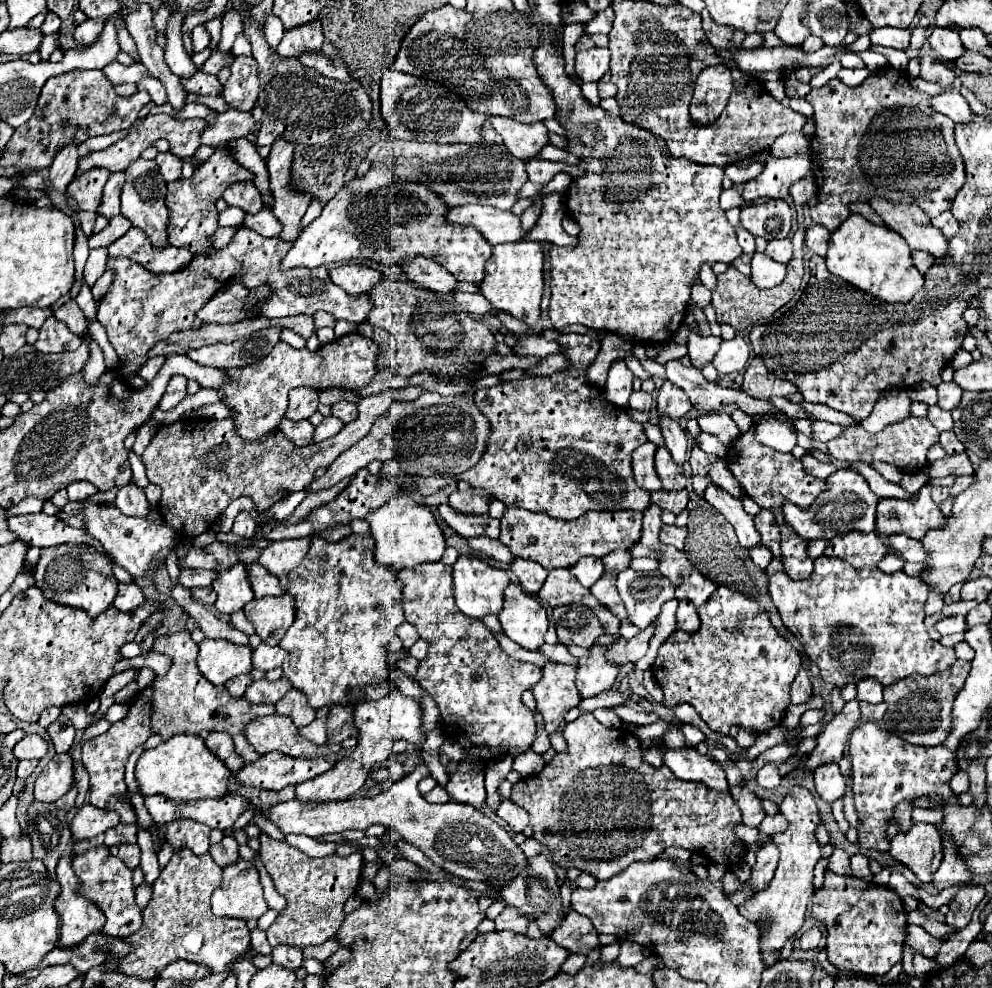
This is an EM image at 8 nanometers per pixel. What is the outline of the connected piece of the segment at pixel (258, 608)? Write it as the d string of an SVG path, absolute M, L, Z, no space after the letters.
M290 594L264 596L262 600L254 598L244 606L244 614L254 624L256 634L266 644L276 646L294 622L294 598Z

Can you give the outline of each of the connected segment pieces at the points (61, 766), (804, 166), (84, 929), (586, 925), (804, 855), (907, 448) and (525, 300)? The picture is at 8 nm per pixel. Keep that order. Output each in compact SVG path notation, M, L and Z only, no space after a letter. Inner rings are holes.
M56 754L42 774L36 778L34 800L38 802L56 802L72 786L72 756Z
M768 158L764 172L748 180L744 184L742 198L744 202L752 204L756 198L786 198L788 190L794 182L798 182L810 170L810 158Z
M72 856L60 858L56 866L58 882L62 884L62 892L54 902L56 912L60 914L60 948L74 948L82 944L90 934L102 932L102 926L106 922L102 910L98 906L92 906L88 898L80 898L76 894L76 874L72 870Z
M572 910L566 916L566 920L552 932L550 938L574 954L590 954L594 948L600 946L598 932L592 926L592 922L588 922L588 918Z
M794 786L784 798L784 802L780 804L780 814L786 816L790 826L786 832L772 836L776 838L776 844L780 848L780 860L778 860L776 874L764 890L760 890L750 902L744 902L738 908L740 914L754 924L768 922L766 928L760 926L760 952L762 952L762 962L766 968L774 966L780 960L784 942L802 928L806 906L814 892L812 890L814 866L820 860L820 844L814 838L814 830L820 824L820 816L818 816L814 796L806 788Z
M916 416L890 424L878 434L870 434L860 424L856 424L856 426L846 426L844 434L840 438L828 442L828 454L840 462L876 462L876 460L880 460L880 462L888 462L904 472L914 472L914 470L926 466L928 448L938 442L938 436L940 436L940 432L932 426L932 422L928 418L916 418Z
M514 242L498 244L492 252L492 258L486 262L486 278L480 284L484 298L498 306L498 310L522 320L530 328L538 326L540 320L540 302L544 292L544 250L540 242Z

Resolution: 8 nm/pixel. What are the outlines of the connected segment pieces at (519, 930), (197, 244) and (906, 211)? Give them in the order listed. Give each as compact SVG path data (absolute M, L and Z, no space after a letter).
M508 906L494 922L496 922L496 930L510 930L516 934L526 934L530 920L526 916L522 916L516 908Z
M218 148L214 156L208 158L208 162L200 168L196 168L194 176L190 180L180 180L168 186L166 206L170 210L168 220L168 244L176 248L188 248L192 254L200 254L208 248L212 248L212 234L218 230L218 210L216 200L222 198L224 190L242 180L254 180L254 174L242 168L226 148Z
M872 198L868 204L888 228L902 234L912 250L928 250L938 260L946 258L948 240L932 226L928 214L916 204L892 204L884 198Z

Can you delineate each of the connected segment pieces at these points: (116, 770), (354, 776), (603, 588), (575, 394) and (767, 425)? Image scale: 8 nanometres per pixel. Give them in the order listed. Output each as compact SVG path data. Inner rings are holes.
M178 632L164 638L158 638L152 646L152 652L164 652L172 660L172 668L164 678L154 678L154 682L138 694L138 698L130 704L130 712L124 720L112 724L112 728L96 736L94 740L86 740L82 746L82 764L90 774L90 802L104 810L116 810L124 824L136 822L132 804L126 800L126 784L124 784L124 768L128 756L136 746L144 744L148 736L160 734L164 740L176 734L198 734L200 730L210 732L228 732L234 738L234 744L242 758L254 762L260 758L252 746L248 746L244 738L244 726L252 718L274 714L276 708L272 704L254 704L246 698L234 698L228 694L224 686L210 684L198 670L198 644L192 640L190 632Z
M394 690L388 698L382 698L380 702L366 702L364 706L356 706L354 724L360 732L358 734L358 746L354 748L354 752L350 756L338 760L326 774L320 774L320 776L316 776L308 782L298 784L296 786L296 798L304 800L304 802L352 798L364 786L364 782L368 780L374 766L378 768L382 762L388 760L390 748L396 740L406 740L422 752L422 760L428 764L432 778L440 786L444 786L448 782L448 774L446 774L444 766L438 760L438 754L440 754L438 750L446 742L446 736L440 728L430 730L430 732L422 730L422 712L420 712L420 706L414 698L408 698L400 690Z
M604 570L604 574L600 576L600 580L590 588L590 592L598 598L598 602L602 606L606 606L612 614L616 614L620 620L628 618L626 616L626 608L624 602L620 600L620 594L616 590L616 576L618 570Z
M564 334L556 342L568 360L568 370L552 376L526 376L512 382L500 382L492 388L480 388L474 394L474 400L480 412L492 422L492 442L488 444L484 458L472 466L472 470L458 476L422 478L408 474L420 496L430 496L452 480L466 480L474 488L490 490L508 508L526 508L562 520L576 520L590 510L646 510L650 492L636 486L632 474L632 452L648 440L644 424L634 422L626 408L612 404L602 388L586 380L586 370L600 352L600 340L582 334Z
M762 422L756 430L758 442L778 450L778 452L792 452L796 442L796 432L782 422Z

